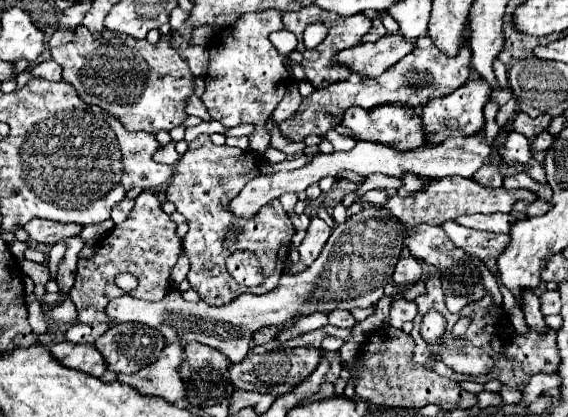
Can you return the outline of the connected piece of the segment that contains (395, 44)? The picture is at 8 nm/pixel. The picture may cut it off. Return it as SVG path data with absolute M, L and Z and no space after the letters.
M396 31L380 37L374 43L358 43L354 47L348 47L342 53L338 53L334 61L348 65L354 73L360 73L366 77L378 77L398 59L412 53L414 45L416 41L406 41L402 33Z

